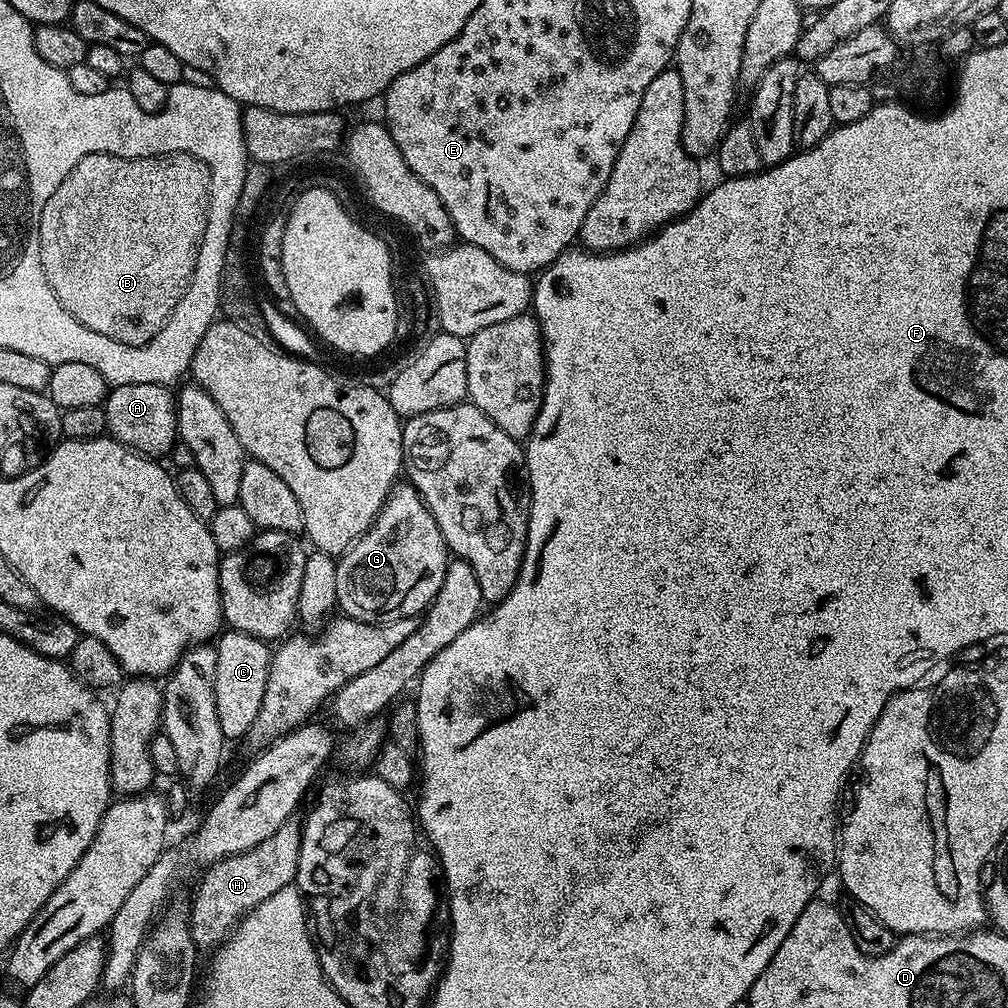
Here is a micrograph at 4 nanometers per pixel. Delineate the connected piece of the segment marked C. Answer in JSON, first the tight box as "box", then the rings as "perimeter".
{"box":[214,630,273,742],"perimeter":[[[231,630],[219,637],[215,649],[218,666],[214,670],[214,706],[218,706],[218,722],[222,725],[224,739],[232,742],[251,733],[254,718],[258,718],[262,710],[273,649],[250,634]]]}

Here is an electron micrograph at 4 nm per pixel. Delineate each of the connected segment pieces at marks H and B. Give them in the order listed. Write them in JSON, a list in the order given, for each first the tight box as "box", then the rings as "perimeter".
[{"box":[188,822,301,950],"perimeter":[[[296,822],[283,824],[266,842],[240,856],[228,856],[219,860],[203,873],[204,881],[192,900],[188,924],[197,949],[215,950],[228,939],[233,928],[247,912],[253,912],[270,894],[289,887],[295,881],[300,865],[301,825]]]},{"box":[40,148,216,348],"perimeter":[[[168,148],[168,152],[160,152],[150,158],[118,158],[108,152],[102,154],[86,154],[70,174],[66,174],[62,186],[50,194],[50,202],[42,210],[40,219],[40,253],[42,254],[42,270],[46,270],[46,282],[50,282],[50,290],[62,302],[84,328],[94,330],[99,336],[117,340],[137,348],[148,344],[154,334],[164,332],[168,324],[172,324],[172,316],[176,316],[176,308],[184,304],[184,296],[188,296],[188,288],[192,288],[192,280],[196,280],[196,268],[200,268],[200,252],[204,252],[204,244],[208,244],[208,224],[212,224],[212,200],[216,200],[216,164],[208,164],[204,156],[196,156],[196,152],[188,152],[188,148]]]}]

